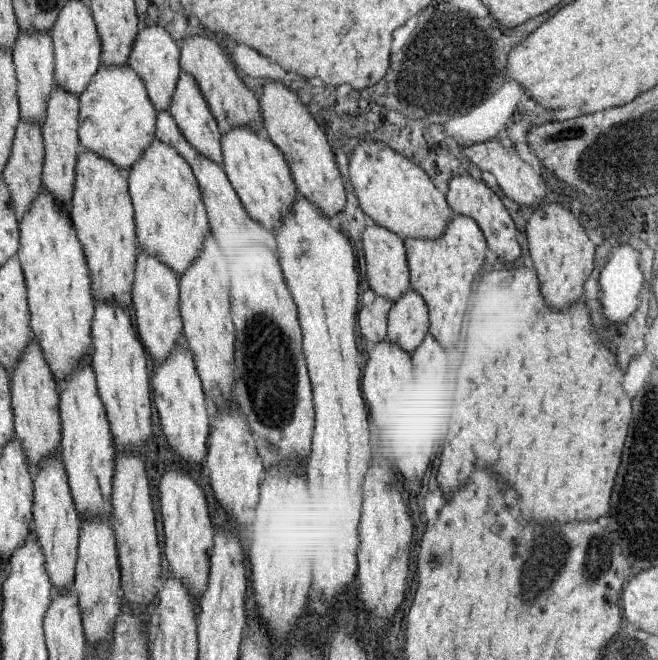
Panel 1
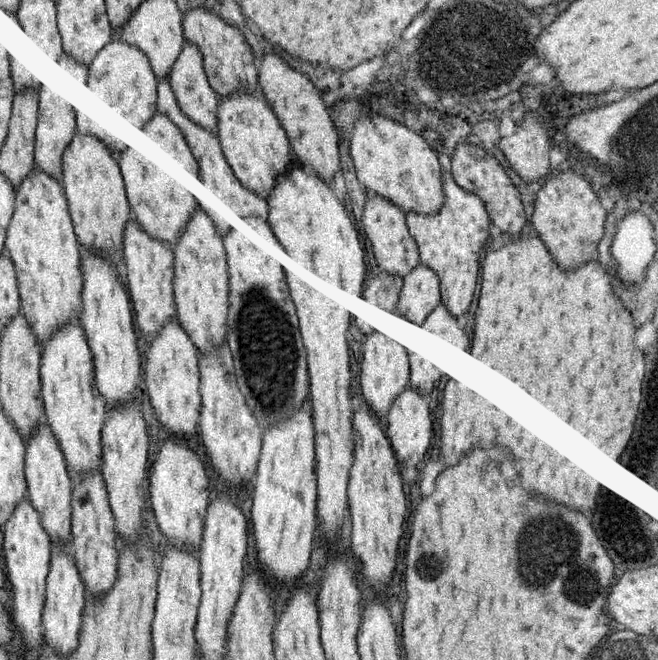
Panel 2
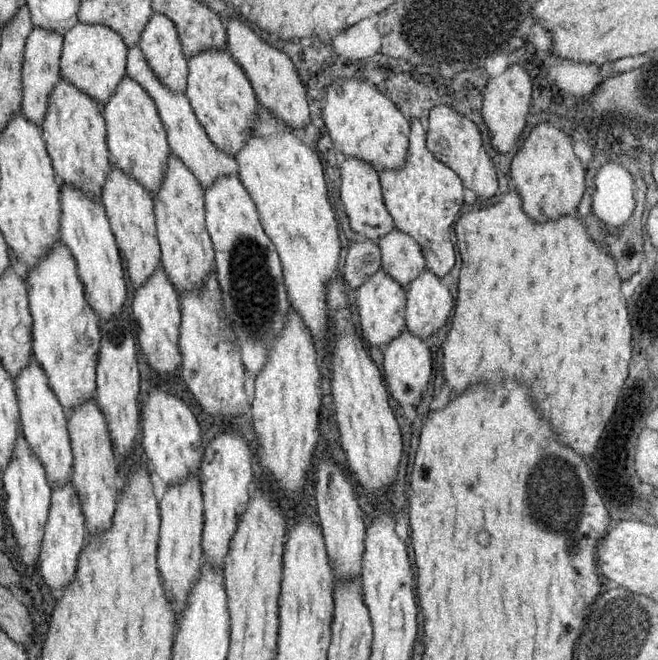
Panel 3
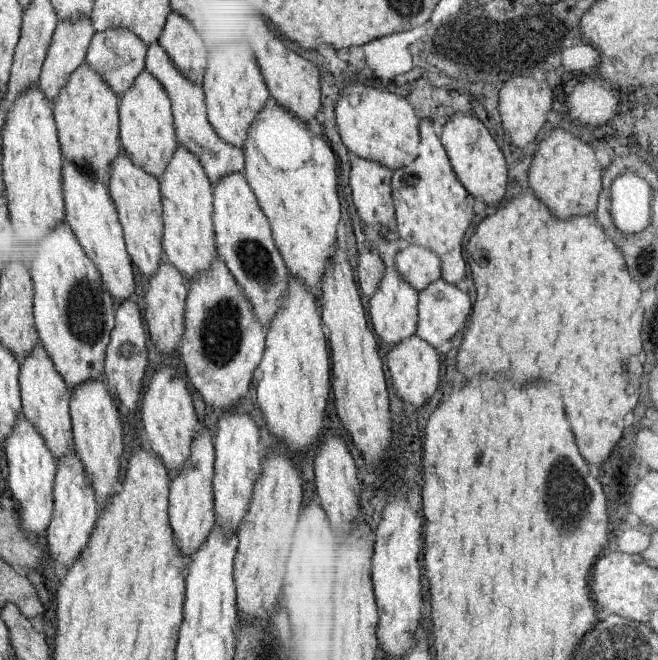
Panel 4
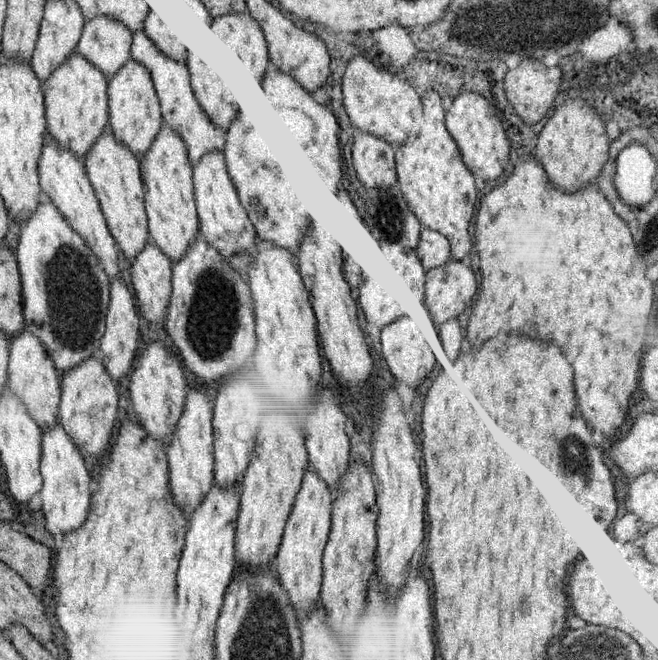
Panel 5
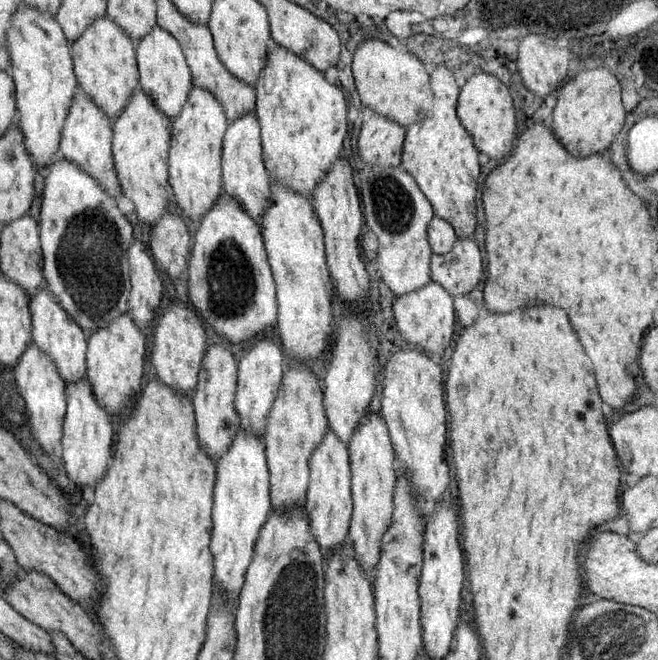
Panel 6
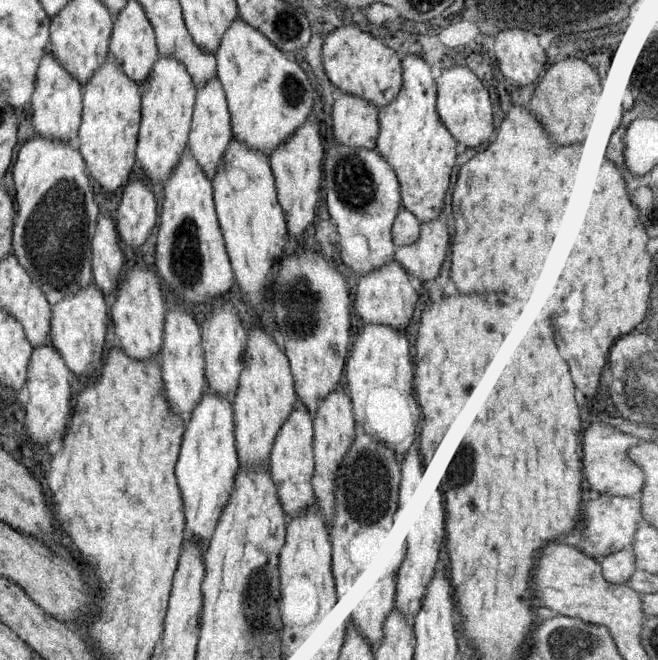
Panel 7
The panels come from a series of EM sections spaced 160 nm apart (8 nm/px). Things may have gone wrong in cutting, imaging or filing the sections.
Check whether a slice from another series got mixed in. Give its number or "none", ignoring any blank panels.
none

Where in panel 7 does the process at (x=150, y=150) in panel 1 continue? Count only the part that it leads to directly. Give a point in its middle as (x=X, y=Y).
(x=133, y=45)

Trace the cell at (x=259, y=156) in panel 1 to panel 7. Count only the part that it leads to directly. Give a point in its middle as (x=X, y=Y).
(x=208, y=6)

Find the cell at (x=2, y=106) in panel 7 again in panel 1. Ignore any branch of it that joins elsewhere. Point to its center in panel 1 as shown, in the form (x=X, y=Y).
(x=4, y=308)

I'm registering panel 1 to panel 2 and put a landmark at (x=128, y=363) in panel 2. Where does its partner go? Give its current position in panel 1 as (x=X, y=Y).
(x=134, y=356)

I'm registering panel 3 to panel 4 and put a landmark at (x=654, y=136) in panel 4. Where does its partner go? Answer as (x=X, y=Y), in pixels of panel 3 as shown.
(x=636, y=103)

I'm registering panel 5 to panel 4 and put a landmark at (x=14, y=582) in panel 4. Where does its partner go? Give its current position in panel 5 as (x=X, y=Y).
(x=9, y=586)

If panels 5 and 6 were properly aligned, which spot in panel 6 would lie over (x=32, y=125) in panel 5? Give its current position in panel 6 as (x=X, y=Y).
(x=58, y=110)

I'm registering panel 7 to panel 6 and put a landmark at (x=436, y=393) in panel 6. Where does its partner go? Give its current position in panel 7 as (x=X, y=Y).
(x=403, y=396)

